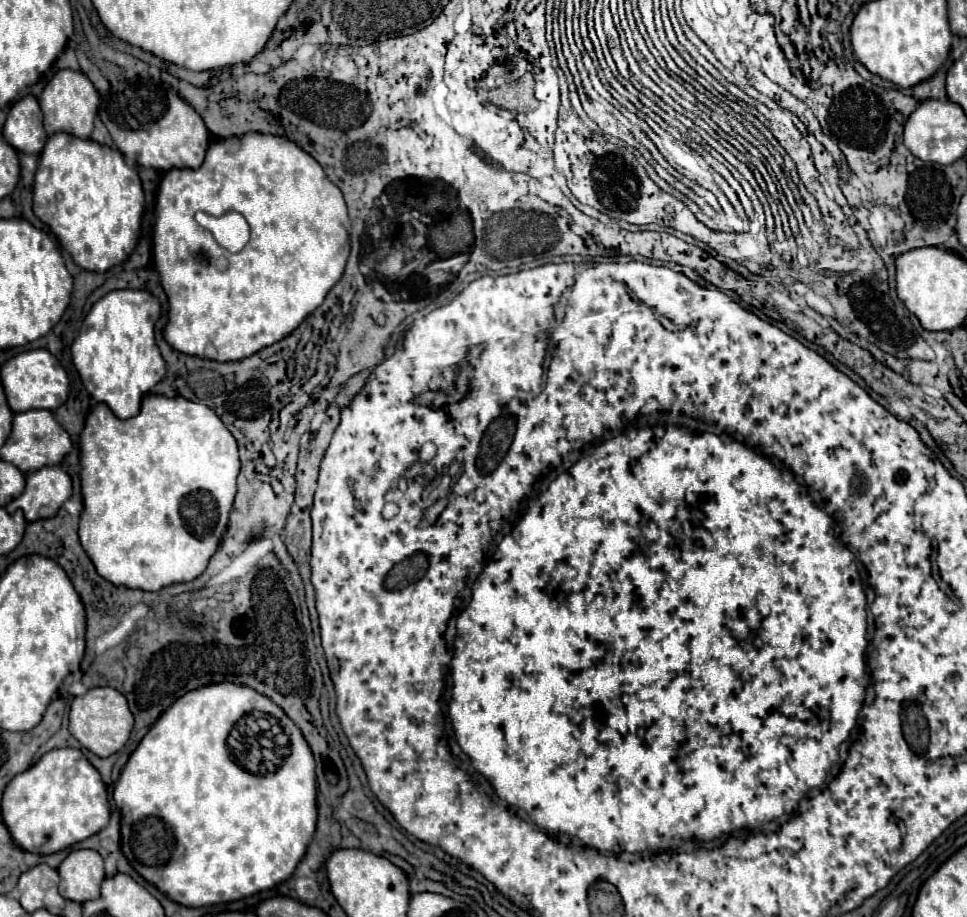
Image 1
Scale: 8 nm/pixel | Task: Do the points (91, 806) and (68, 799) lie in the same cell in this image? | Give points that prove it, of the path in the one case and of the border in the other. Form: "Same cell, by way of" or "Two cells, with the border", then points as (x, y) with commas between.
Same cell, by way of (81, 799)

